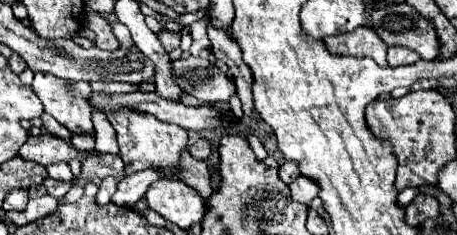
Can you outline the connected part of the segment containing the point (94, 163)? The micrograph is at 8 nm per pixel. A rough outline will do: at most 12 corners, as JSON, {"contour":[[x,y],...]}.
{"contour":[[116,155],[92,157],[82,163],[82,177],[124,179],[124,161]]}

